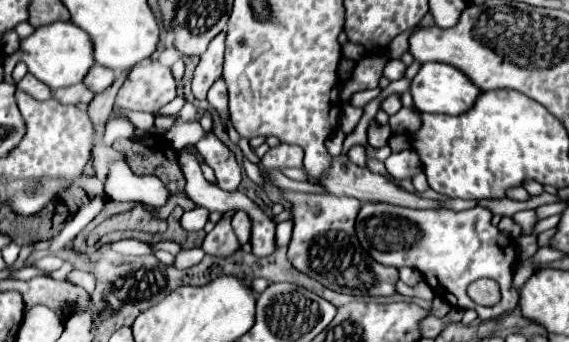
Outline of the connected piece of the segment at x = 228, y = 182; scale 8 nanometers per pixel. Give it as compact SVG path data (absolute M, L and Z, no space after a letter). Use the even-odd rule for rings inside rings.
M211 115L201 119L201 125L207 129L207 137L201 139L195 147L203 155L205 163L215 171L217 185L225 191L235 191L241 183L241 167L235 161L233 151L223 145L215 135L211 135Z

